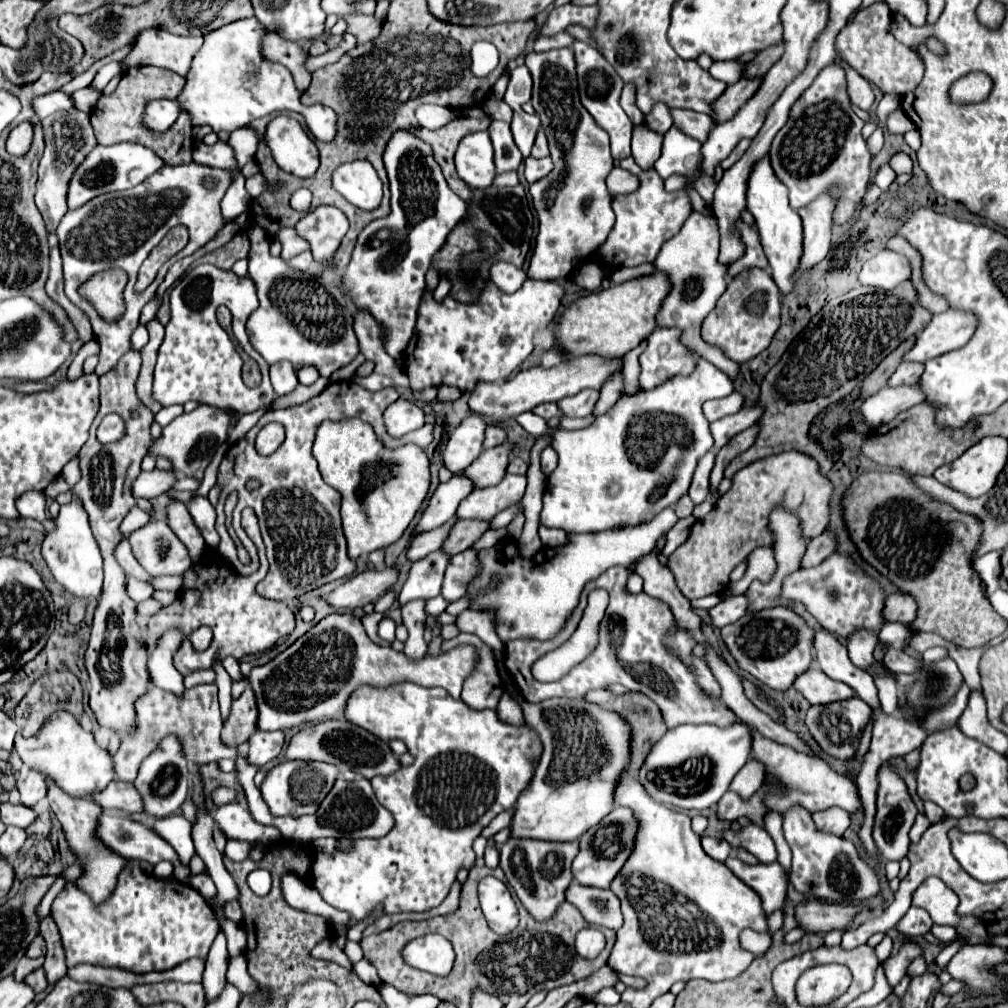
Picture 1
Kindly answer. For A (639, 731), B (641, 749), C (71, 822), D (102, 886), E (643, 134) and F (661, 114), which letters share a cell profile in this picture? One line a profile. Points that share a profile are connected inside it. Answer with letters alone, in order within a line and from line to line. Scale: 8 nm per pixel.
A B
C D
E
F

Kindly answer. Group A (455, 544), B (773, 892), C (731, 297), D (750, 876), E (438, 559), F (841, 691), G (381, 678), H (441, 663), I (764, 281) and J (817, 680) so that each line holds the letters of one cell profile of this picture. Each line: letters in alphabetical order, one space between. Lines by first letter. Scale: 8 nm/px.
A
B D
C I
E
F J
G H

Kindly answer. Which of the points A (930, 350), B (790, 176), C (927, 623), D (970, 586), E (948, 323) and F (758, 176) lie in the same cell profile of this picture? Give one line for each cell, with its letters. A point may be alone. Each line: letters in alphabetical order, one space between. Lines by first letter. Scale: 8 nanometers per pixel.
A E
B
C D
F

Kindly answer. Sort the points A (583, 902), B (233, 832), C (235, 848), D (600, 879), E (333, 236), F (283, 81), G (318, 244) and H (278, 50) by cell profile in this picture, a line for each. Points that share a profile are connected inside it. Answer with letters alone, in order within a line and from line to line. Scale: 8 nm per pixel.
A
B
C
D
E G
F
H

